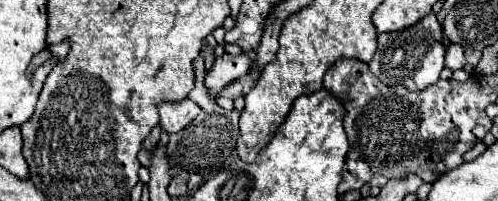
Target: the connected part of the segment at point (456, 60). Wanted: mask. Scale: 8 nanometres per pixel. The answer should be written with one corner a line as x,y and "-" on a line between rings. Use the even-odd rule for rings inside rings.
450,45
448,47
448,53
446,53
446,69
450,71
456,71
456,69
462,69
466,65
466,59
464,59
464,51
460,45

